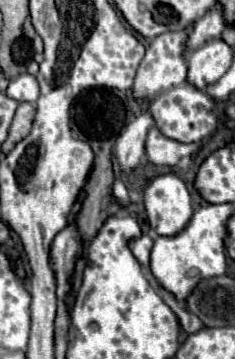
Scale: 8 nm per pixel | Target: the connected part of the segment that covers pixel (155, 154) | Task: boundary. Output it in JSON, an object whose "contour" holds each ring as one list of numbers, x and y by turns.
{"contour":[[151,129,147,133,147,141,145,141,147,159,153,165,167,165,167,167,177,165,177,161,185,155,193,155,199,147,201,147,201,143,185,145,185,143,177,143,173,139,167,139,157,129]]}

